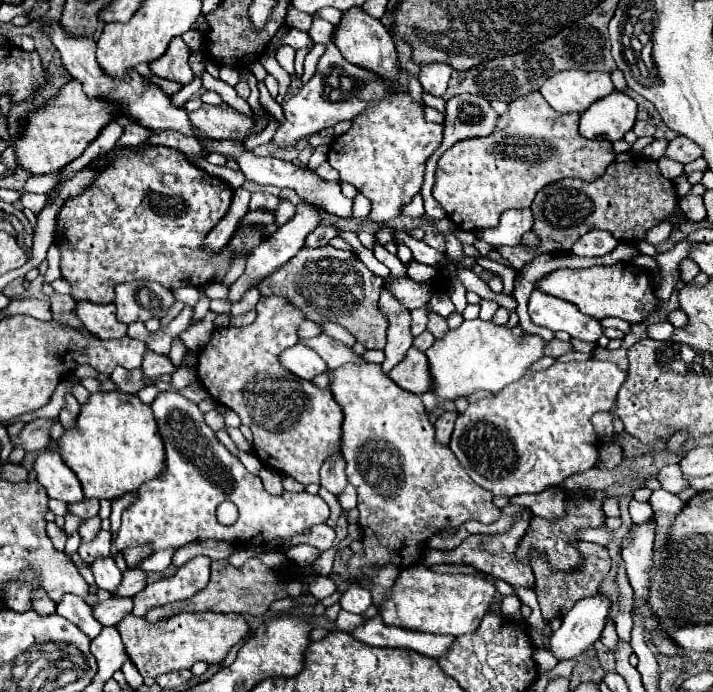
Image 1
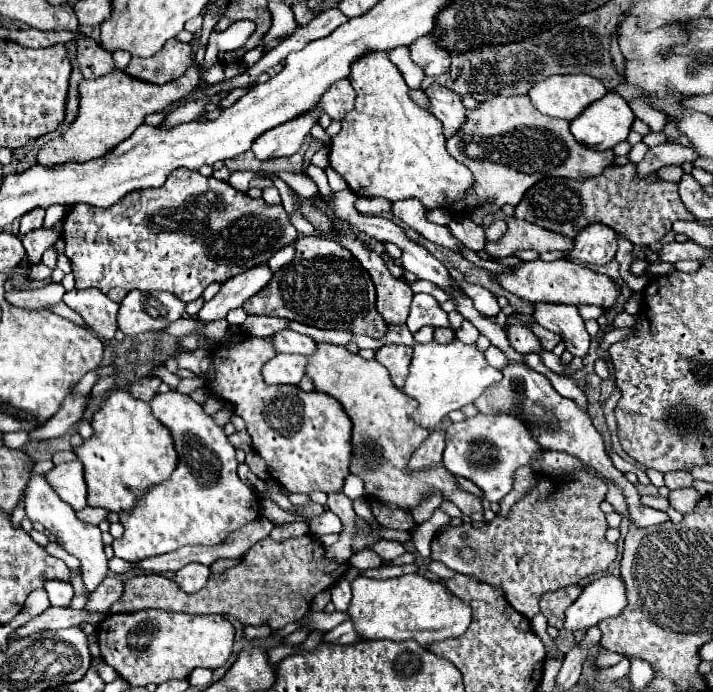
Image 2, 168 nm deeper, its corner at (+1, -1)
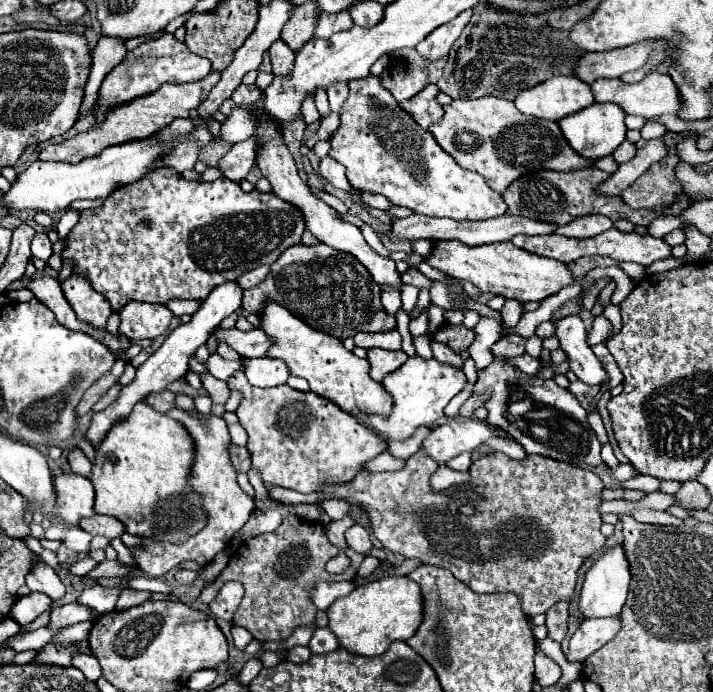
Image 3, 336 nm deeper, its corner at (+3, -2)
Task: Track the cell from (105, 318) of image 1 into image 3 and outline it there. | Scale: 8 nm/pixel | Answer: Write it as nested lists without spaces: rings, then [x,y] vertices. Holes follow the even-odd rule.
[[[72,274],[68,280],[62,282],[62,290],[78,320],[98,330],[106,328],[106,322],[112,316],[112,306],[110,302],[106,302],[106,298],[102,298],[102,294],[98,294],[90,286],[90,282]]]

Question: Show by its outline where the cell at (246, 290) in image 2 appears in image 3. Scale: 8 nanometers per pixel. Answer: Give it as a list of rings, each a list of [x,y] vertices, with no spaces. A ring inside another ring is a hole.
[[[226,282],[226,284],[222,284],[222,286],[216,286],[216,288],[208,294],[208,298],[202,302],[202,306],[198,308],[198,312],[192,314],[190,322],[188,322],[188,324],[180,324],[178,328],[174,328],[174,330],[168,334],[168,338],[164,340],[164,344],[136,370],[136,378],[134,378],[128,386],[122,386],[118,398],[116,398],[106,410],[94,414],[92,424],[90,424],[88,432],[86,432],[86,438],[90,440],[90,444],[92,444],[92,446],[98,446],[98,444],[102,442],[102,438],[106,436],[106,432],[112,428],[112,424],[114,424],[116,420],[126,418],[126,414],[130,414],[130,410],[134,408],[134,404],[140,402],[146,394],[152,394],[152,392],[158,392],[158,390],[166,390],[166,386],[168,386],[170,382],[174,382],[174,380],[186,376],[186,374],[188,374],[188,360],[192,358],[192,354],[194,354],[202,344],[208,342],[210,332],[214,330],[214,326],[220,324],[220,320],[224,320],[226,316],[234,314],[234,312],[240,308],[240,304],[242,304],[242,294],[244,294],[244,290],[240,288],[238,282]]]

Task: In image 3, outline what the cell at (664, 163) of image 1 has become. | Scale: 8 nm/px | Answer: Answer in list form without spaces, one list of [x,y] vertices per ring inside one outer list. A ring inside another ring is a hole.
[[[672,132],[664,134],[662,140],[668,146],[668,156],[654,164],[644,176],[640,176],[632,186],[622,192],[622,198],[632,208],[666,208],[674,194],[680,194],[682,188],[674,178],[674,166],[678,164],[678,156],[674,152],[674,136]]]

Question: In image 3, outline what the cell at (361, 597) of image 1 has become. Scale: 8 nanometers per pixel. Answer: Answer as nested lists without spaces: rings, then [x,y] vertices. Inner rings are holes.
[[[320,582],[314,590],[312,590],[312,600],[316,604],[316,608],[326,610],[332,602],[336,602],[342,596],[348,596],[354,590],[354,582]]]

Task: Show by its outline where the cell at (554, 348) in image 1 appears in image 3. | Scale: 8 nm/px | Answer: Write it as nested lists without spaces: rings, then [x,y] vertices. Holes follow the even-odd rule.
[[[510,336],[506,340],[498,340],[492,346],[492,354],[494,356],[504,356],[504,358],[518,358],[518,356],[524,354],[524,344],[526,344],[526,338]]]

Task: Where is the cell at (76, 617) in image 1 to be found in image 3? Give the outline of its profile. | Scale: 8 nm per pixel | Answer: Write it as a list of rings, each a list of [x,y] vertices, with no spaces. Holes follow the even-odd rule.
[[[42,560],[38,562],[38,566],[34,566],[34,572],[26,576],[26,586],[32,592],[42,592],[50,596],[54,602],[66,594],[66,586],[60,580],[60,576],[50,566],[46,566]]]

